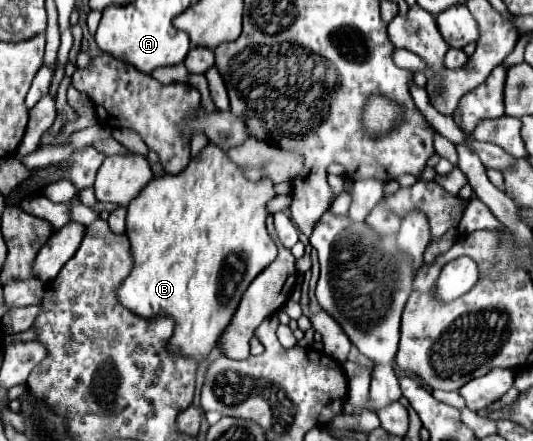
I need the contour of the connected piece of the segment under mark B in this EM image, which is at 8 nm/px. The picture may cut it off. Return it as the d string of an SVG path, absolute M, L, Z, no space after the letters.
M207 145L199 157L191 159L191 163L187 165L187 169L183 169L179 175L163 175L161 179L153 179L141 193L135 201L131 201L131 205L127 207L127 237L129 237L129 243L131 243L131 257L133 257L133 269L129 273L127 279L123 279L123 283L119 285L117 289L117 299L119 303L129 309L131 313L143 317L143 319L157 319L157 317L173 317L175 321L175 331L173 331L173 337L169 339L167 343L167 351L173 355L173 357L191 357L195 359L197 363L201 363L203 359L209 357L209 353L217 347L219 343L219 337L223 335L223 329L231 323L231 317L235 315L237 311L237 305L247 289L247 285L277 257L277 245L273 243L273 239L269 237L267 229L265 229L265 219L267 219L267 201L275 195L273 191L273 183L269 179L261 179L259 183L253 183L253 181L247 181L241 171L227 159L227 155L215 147L215 145Z

